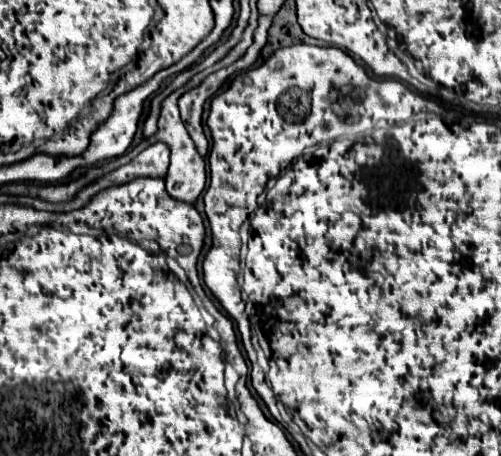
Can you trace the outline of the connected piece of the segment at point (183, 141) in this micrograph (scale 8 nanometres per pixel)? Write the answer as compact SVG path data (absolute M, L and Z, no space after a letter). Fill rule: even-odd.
M178 93L170 95L164 103L162 103L162 113L158 119L158 133L156 133L158 141L164 141L170 147L172 153L172 161L170 163L170 187L174 189L182 189L182 203L190 203L194 205L194 201L198 199L198 195L204 191L206 185L206 163L200 157L200 153L196 151L196 147L192 145L192 139L188 137L188 129L186 125L180 121L180 111L178 111Z

